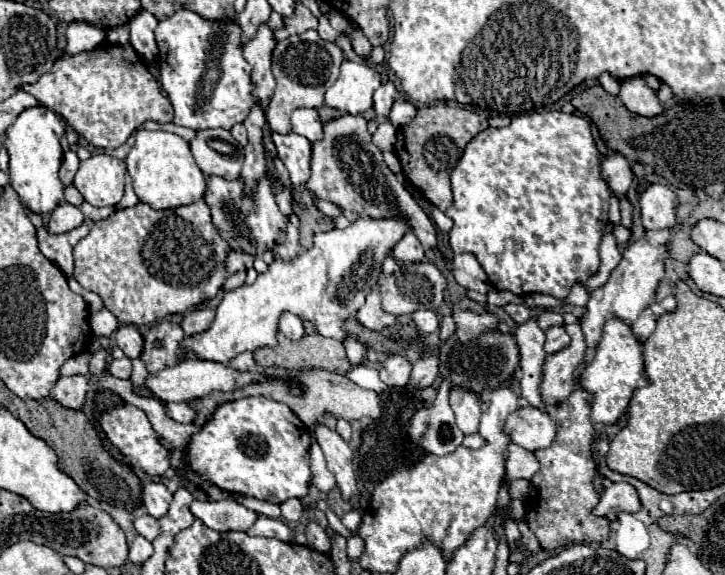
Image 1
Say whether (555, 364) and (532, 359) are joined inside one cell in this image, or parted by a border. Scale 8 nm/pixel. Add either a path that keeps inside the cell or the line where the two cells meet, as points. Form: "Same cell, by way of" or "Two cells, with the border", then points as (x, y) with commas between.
Two cells, with the border (547, 354), (546, 360), (544, 361), (543, 375), (540, 381), (539, 390), (540, 395), (544, 400), (544, 403), (547, 404), (547, 406), (550, 409)

